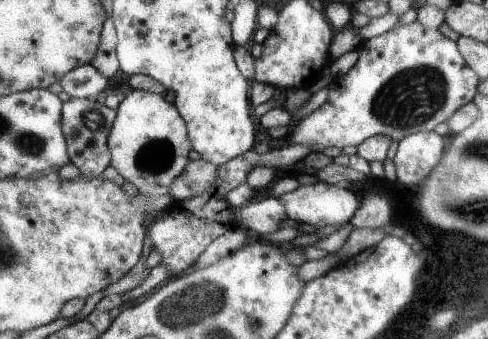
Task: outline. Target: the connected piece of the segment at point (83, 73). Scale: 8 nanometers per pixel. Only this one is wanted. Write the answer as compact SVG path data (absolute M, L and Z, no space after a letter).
M85 64L60 77L58 83L70 98L89 98L107 89L108 78L102 77L91 64Z

